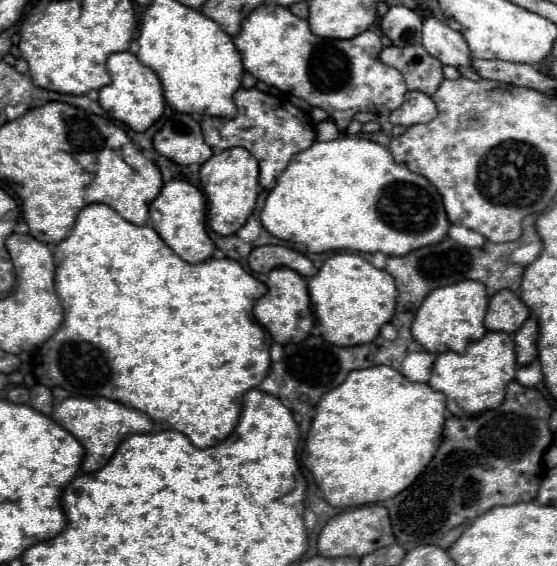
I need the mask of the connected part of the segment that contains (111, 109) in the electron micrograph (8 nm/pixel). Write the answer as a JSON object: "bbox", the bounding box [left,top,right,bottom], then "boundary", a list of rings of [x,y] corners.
{"bbox":[99,52,165,132],"boundary":[[[117,52],[111,54],[107,60],[107,70],[111,76],[111,84],[99,90],[99,104],[107,112],[109,118],[123,122],[135,132],[145,132],[153,122],[157,122],[165,108],[163,88],[157,74],[143,66],[135,54],[131,52]]]}

